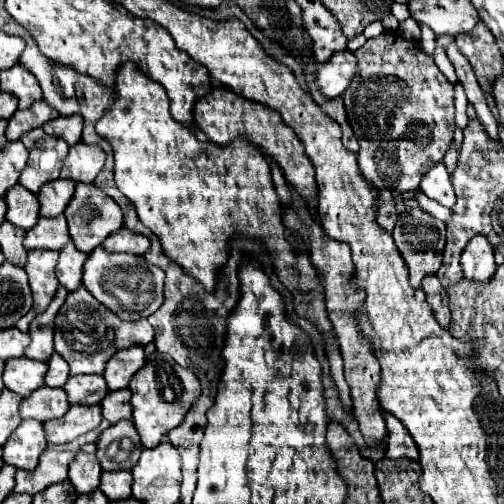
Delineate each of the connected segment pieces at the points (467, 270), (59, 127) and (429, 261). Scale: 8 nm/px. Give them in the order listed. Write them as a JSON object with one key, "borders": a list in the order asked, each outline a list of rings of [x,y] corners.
{"borders":[[[[483,234],[469,240],[469,246],[461,254],[461,266],[465,278],[469,280],[489,282],[489,278],[495,274],[497,264],[493,258],[493,246]]],[[[73,114],[73,116],[57,116],[55,120],[49,120],[43,130],[51,136],[63,138],[69,146],[75,146],[81,140],[81,130],[83,130],[83,118]]],[[[407,208],[401,214],[401,220],[393,228],[393,240],[403,254],[407,268],[409,268],[409,280],[413,288],[421,286],[421,280],[425,274],[433,274],[439,270],[443,260],[443,246],[445,246],[445,224],[431,214],[423,212],[421,208]]]]}

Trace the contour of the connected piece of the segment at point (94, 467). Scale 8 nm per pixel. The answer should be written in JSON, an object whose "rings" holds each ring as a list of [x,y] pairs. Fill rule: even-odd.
{"rings":[[[77,454],[69,466],[69,480],[77,494],[89,494],[97,490],[101,476],[101,466],[95,454]]]}

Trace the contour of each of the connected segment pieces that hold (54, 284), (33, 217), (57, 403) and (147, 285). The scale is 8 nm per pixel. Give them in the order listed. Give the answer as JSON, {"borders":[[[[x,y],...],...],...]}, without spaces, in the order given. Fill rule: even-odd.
{"borders":[[[[31,250],[25,272],[29,274],[29,286],[33,292],[33,308],[17,322],[17,328],[21,332],[29,330],[31,320],[41,314],[41,310],[47,310],[53,294],[59,288],[59,282],[55,278],[55,264],[57,264],[59,252],[55,250]]],[[[21,184],[13,186],[5,194],[7,220],[23,230],[29,230],[39,220],[39,200],[33,192],[25,190]]],[[[37,388],[29,398],[21,402],[21,418],[37,418],[39,422],[47,422],[53,418],[61,418],[69,410],[69,400],[63,388]]],[[[101,246],[93,250],[83,268],[83,286],[113,314],[121,320],[135,322],[141,318],[149,318],[153,312],[161,308],[163,296],[163,278],[165,272],[157,266],[145,262],[143,256],[133,254],[109,254]]]]}

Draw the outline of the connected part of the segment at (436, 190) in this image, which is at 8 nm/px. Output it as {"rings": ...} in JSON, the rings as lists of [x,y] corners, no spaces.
{"rings":[[[439,162],[437,166],[431,166],[431,170],[425,172],[423,180],[421,180],[421,190],[435,202],[451,208],[455,204],[455,192],[449,180],[449,172],[447,166],[443,162]]]}

